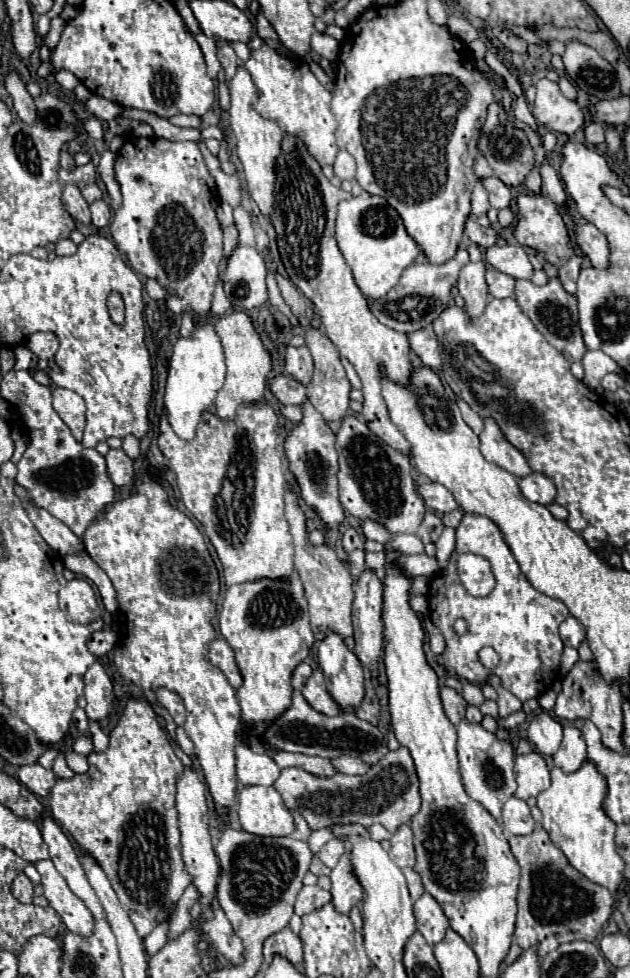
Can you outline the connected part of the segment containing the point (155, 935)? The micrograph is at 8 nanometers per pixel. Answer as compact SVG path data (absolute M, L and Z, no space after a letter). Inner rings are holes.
M176 904L172 906L172 910L170 910L170 914L166 916L166 922L160 922L146 938L144 938L144 948L146 948L146 952L152 956L152 954L156 954L166 942L168 942L168 918L172 916L172 912L174 912L174 908L176 908Z

